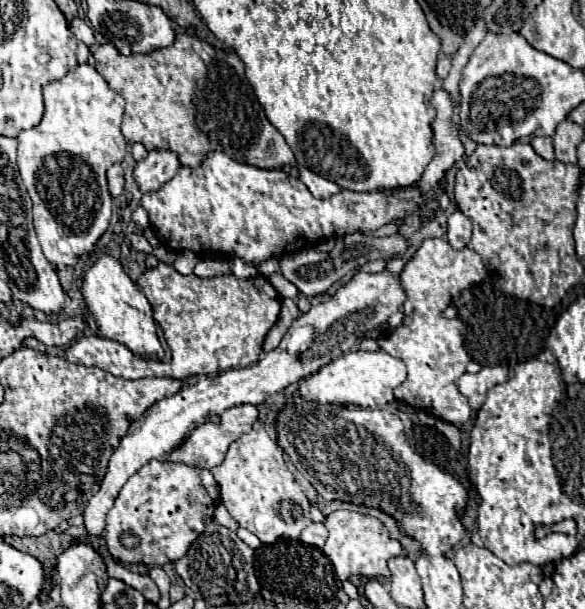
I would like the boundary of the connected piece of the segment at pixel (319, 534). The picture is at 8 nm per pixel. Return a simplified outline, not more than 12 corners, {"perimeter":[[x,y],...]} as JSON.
{"perimeter":[[310,523],[302,531],[306,545],[322,547],[328,531],[322,523]]}

